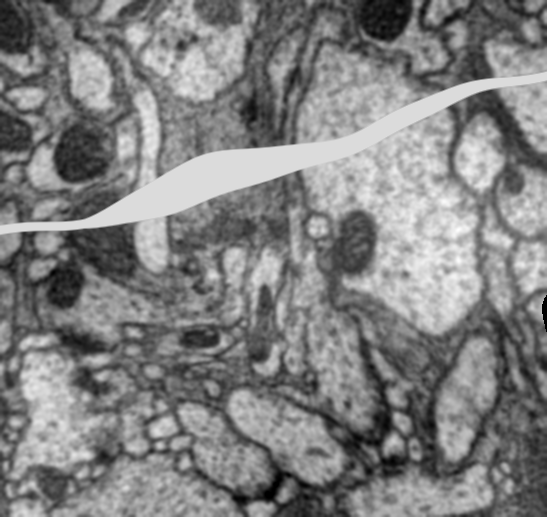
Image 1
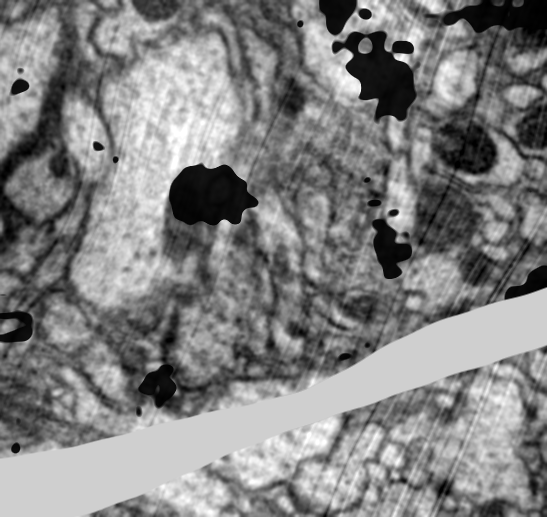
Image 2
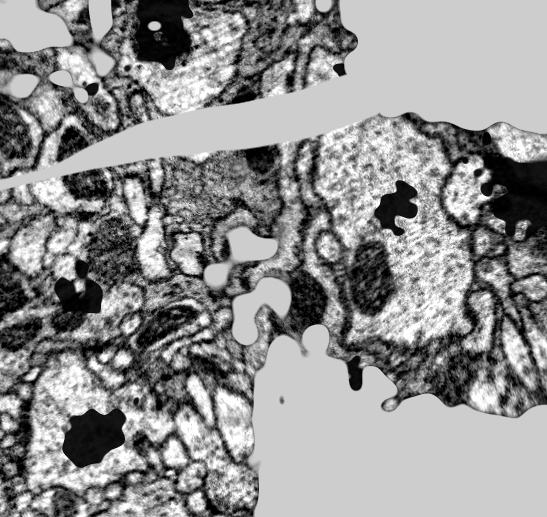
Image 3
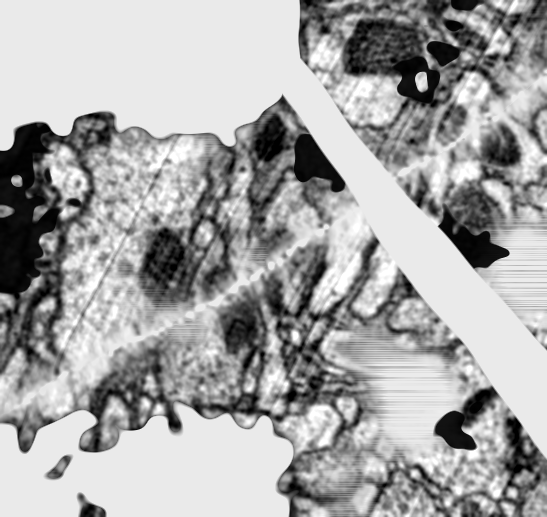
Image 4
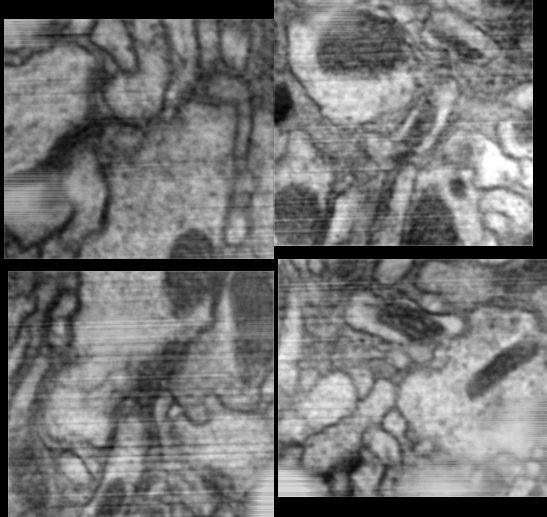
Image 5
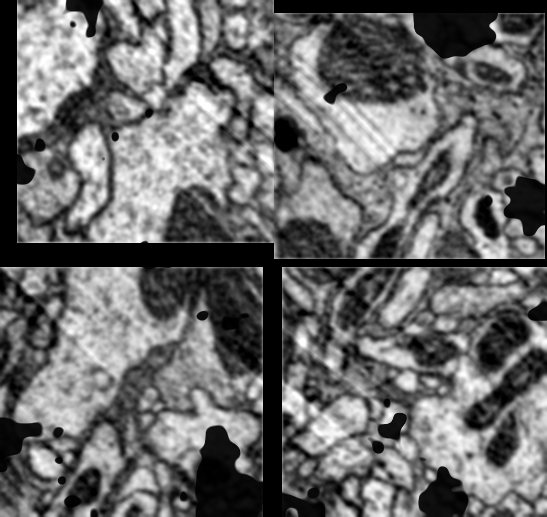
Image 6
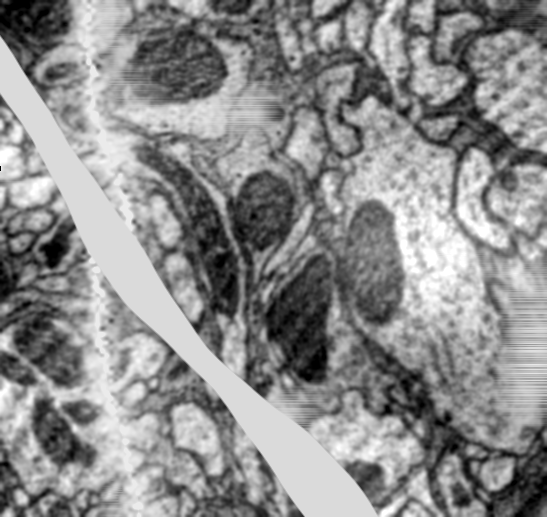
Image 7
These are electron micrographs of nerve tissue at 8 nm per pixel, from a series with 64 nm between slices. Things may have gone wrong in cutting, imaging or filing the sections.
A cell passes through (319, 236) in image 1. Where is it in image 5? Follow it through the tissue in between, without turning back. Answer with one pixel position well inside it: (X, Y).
(237, 229)

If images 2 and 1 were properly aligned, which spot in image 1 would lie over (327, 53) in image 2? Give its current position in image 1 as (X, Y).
(223, 57)

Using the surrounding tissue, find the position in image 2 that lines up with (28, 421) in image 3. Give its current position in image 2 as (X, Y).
(528, 435)

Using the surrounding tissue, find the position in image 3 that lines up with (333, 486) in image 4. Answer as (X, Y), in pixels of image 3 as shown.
(231, 504)

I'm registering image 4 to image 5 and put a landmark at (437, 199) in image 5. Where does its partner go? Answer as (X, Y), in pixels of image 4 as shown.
(475, 194)

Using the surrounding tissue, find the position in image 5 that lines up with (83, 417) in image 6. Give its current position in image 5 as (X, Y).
(105, 423)

